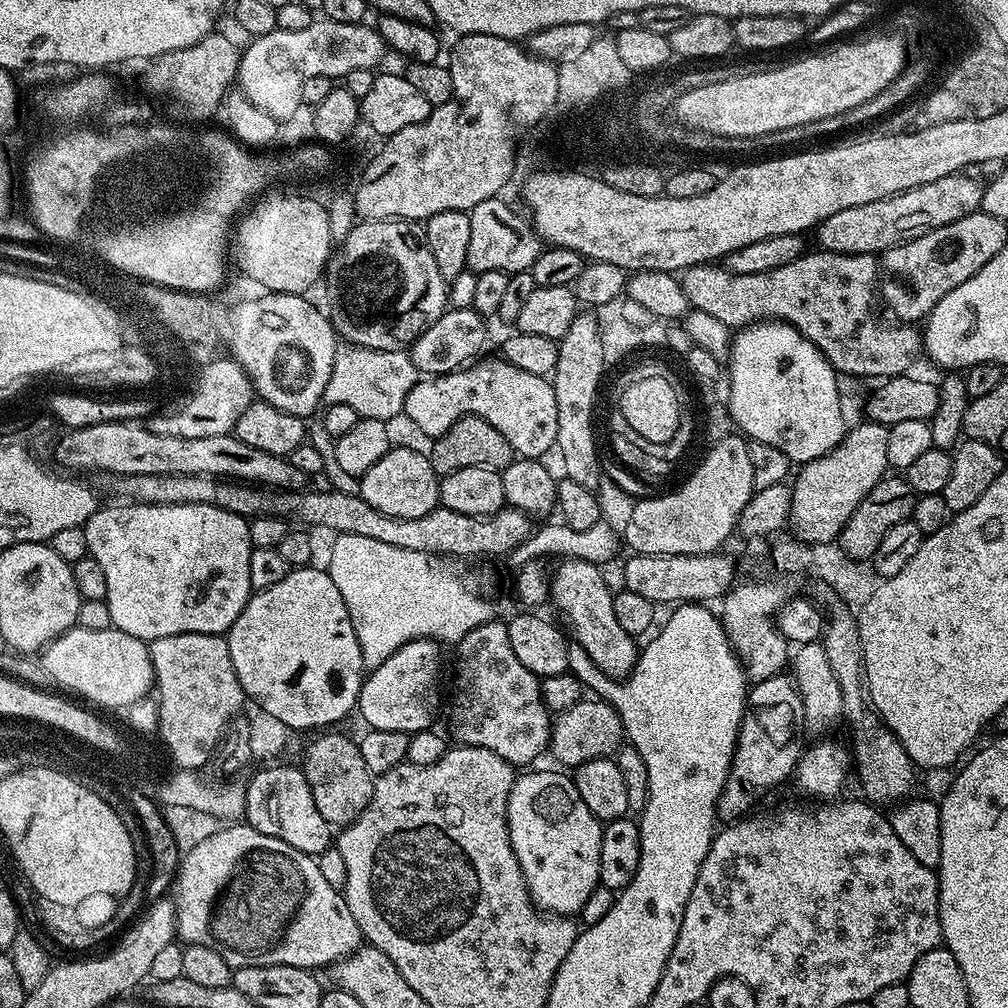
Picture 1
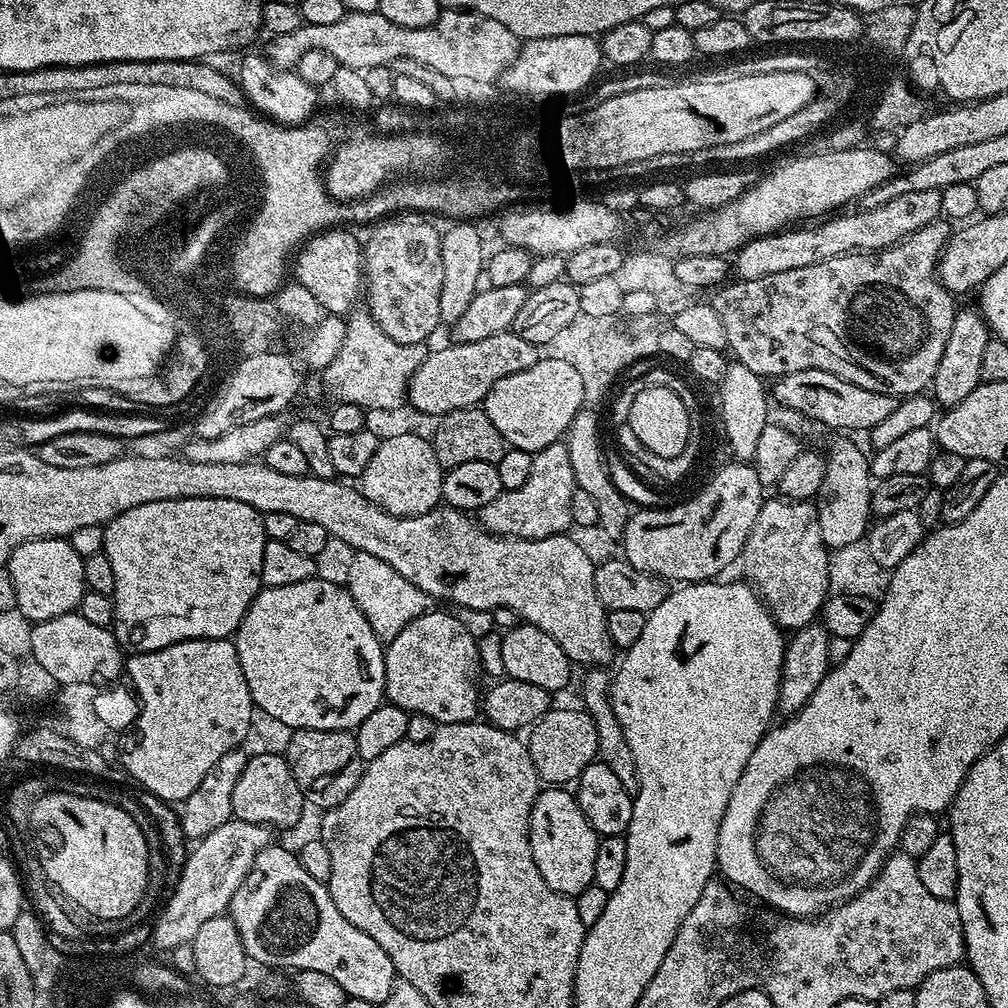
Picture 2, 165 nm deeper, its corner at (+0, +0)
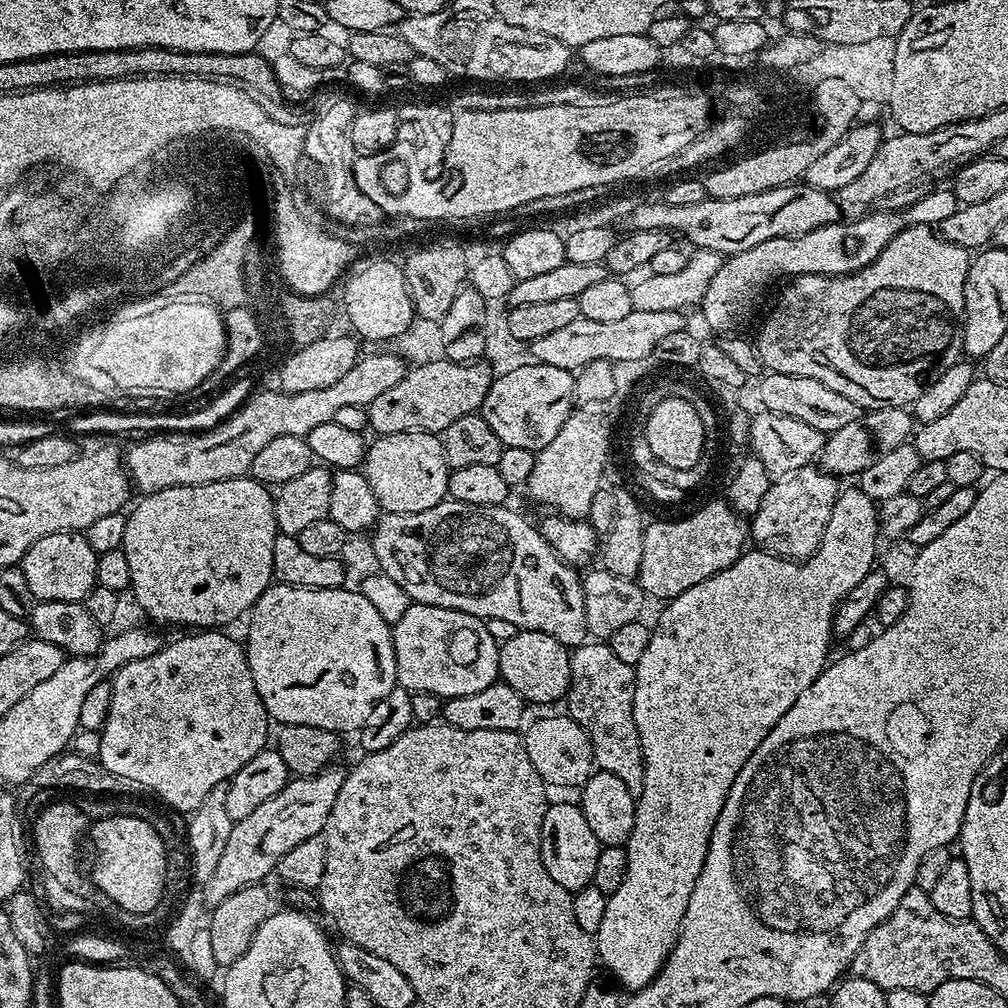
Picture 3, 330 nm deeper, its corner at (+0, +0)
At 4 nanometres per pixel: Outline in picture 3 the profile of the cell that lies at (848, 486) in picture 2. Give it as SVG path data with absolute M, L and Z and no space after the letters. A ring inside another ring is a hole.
M859 486L845 487L840 497L834 502L834 510L830 514L830 522L822 534L822 542L813 556L806 560L785 560L783 556L772 556L768 552L748 550L730 565L726 570L698 582L698 586L690 586L682 594L663 605L664 613L660 621L652 628L650 646L638 658L634 665L636 681L634 682L634 726L638 726L638 738L642 742L642 758L644 759L644 785L642 794L636 797L636 813L634 814L634 830L630 834L626 845L628 850L628 869L626 878L622 878L622 886L614 890L606 902L606 915L602 918L602 926L598 926L596 935L596 954L601 965L608 967L608 972L621 984L628 988L629 993L637 992L651 984L659 974L660 967L668 961L668 955L676 944L676 939L682 926L682 918L686 914L686 906L690 906L690 894L694 894L694 882L698 882L698 874L702 874L702 866L706 862L706 850L712 837L714 826L718 822L718 814L722 814L722 806L730 794L730 786L734 786L734 778L746 766L750 754L762 746L762 738L774 730L778 718L798 702L798 694L822 674L822 670L829 663L828 647L834 643L832 623L836 607L874 570L877 563L876 536L878 537L878 508L872 499L862 494Z

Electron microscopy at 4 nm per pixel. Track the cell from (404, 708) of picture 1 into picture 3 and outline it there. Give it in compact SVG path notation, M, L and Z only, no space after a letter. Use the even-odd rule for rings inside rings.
M409 603L406 614L402 614L392 628L392 645L396 659L396 683L411 693L434 694L446 701L462 694L478 694L478 690L486 690L486 686L497 683L500 674L500 645L490 638L487 623L462 610Z

